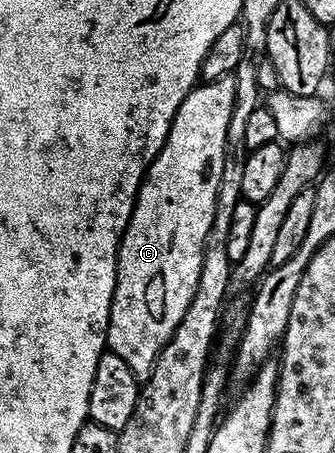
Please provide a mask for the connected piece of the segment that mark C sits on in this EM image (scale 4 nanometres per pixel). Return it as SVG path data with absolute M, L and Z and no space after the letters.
M224 75L193 87L182 101L178 113L168 130L162 149L156 160L148 166L148 172L140 183L132 216L120 239L116 254L116 284L108 318L107 350L118 353L134 373L138 381L150 377L156 354L170 341L178 321L194 301L194 289L198 289L198 277L202 273L204 242L214 221L214 209L218 197L218 181L222 181L222 165L226 149L226 129L234 109L234 78Z

